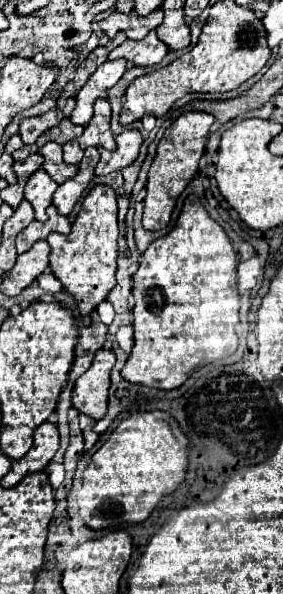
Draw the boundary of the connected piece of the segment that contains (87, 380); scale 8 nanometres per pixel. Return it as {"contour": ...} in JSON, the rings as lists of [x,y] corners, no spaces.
{"contour":[[[99,350],[91,368],[77,378],[73,390],[73,406],[91,416],[93,420],[101,420],[107,412],[107,392],[109,392],[109,372],[115,364],[115,354],[111,350]]]}

